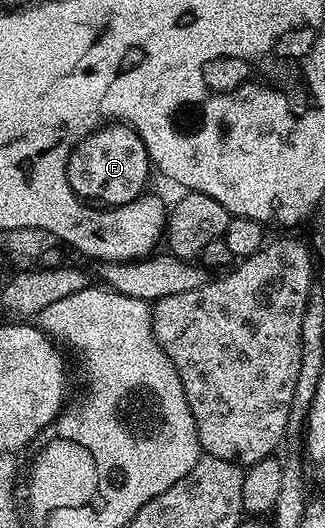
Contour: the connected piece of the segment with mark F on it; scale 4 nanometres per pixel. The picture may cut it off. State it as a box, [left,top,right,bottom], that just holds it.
[67,123,152,207]

